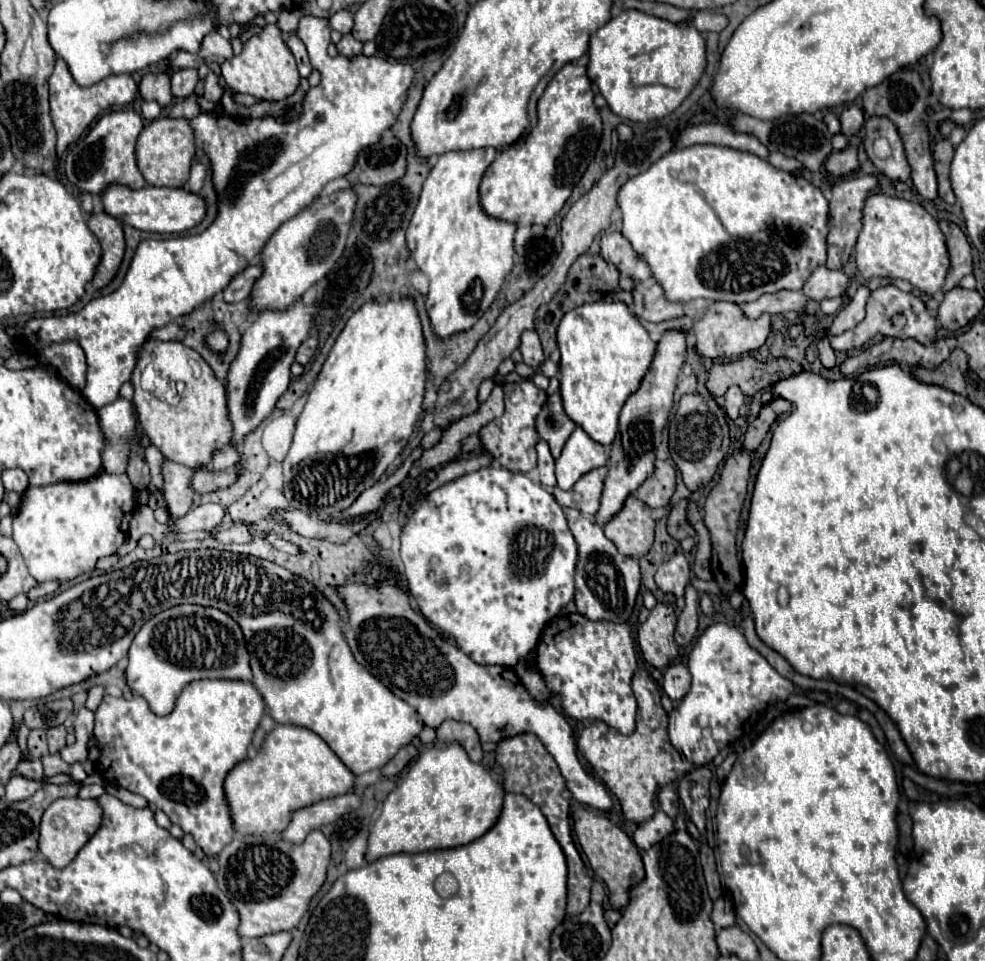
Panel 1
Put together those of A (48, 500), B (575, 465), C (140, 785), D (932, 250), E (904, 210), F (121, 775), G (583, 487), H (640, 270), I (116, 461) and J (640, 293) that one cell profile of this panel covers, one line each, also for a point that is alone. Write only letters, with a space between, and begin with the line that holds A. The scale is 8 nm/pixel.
A
B
C F
D E
G
H
I
J

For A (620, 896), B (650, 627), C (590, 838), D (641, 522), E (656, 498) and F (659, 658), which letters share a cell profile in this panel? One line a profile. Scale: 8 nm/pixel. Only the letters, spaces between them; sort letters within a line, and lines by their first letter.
A C
B F
D
E

